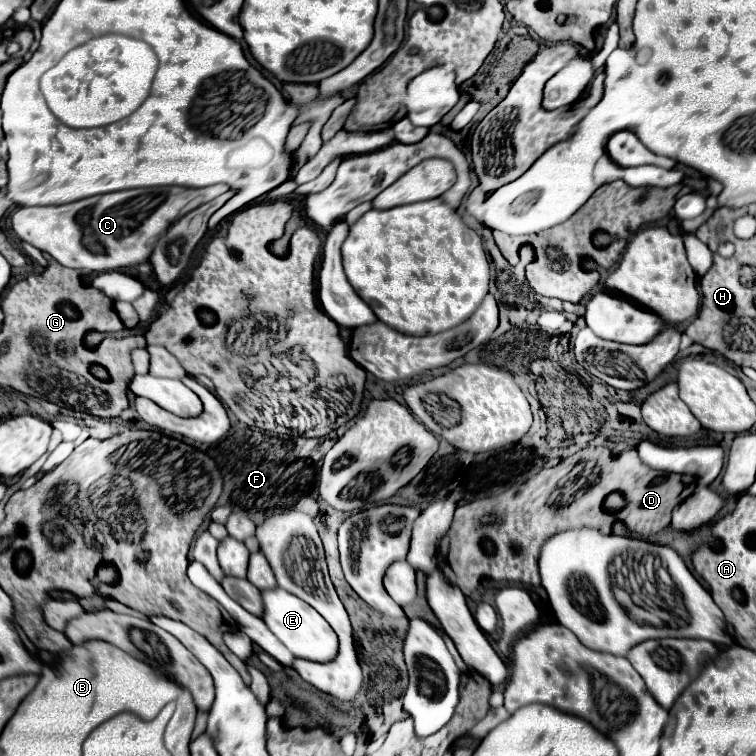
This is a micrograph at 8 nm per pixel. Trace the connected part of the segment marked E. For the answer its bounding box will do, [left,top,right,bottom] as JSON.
[262,588,338,662]

